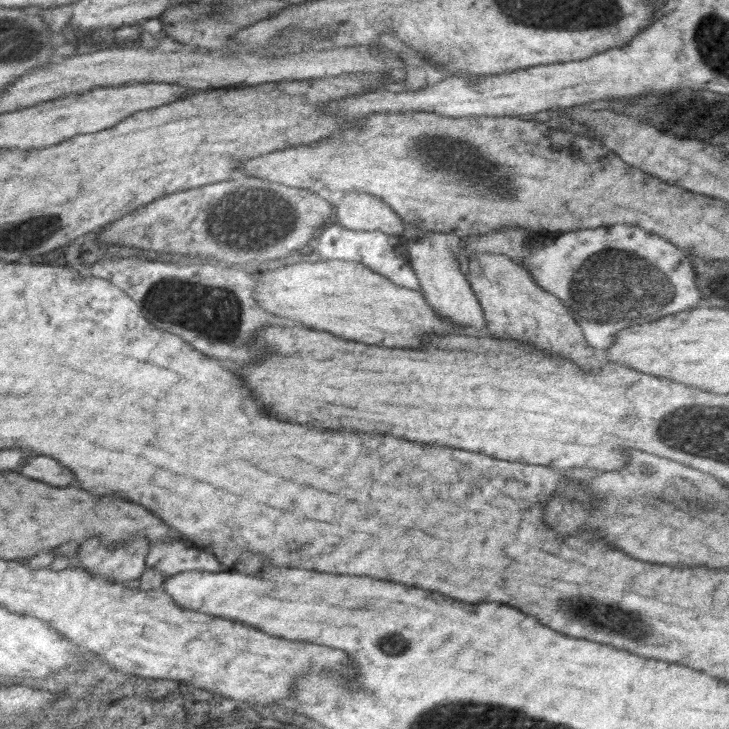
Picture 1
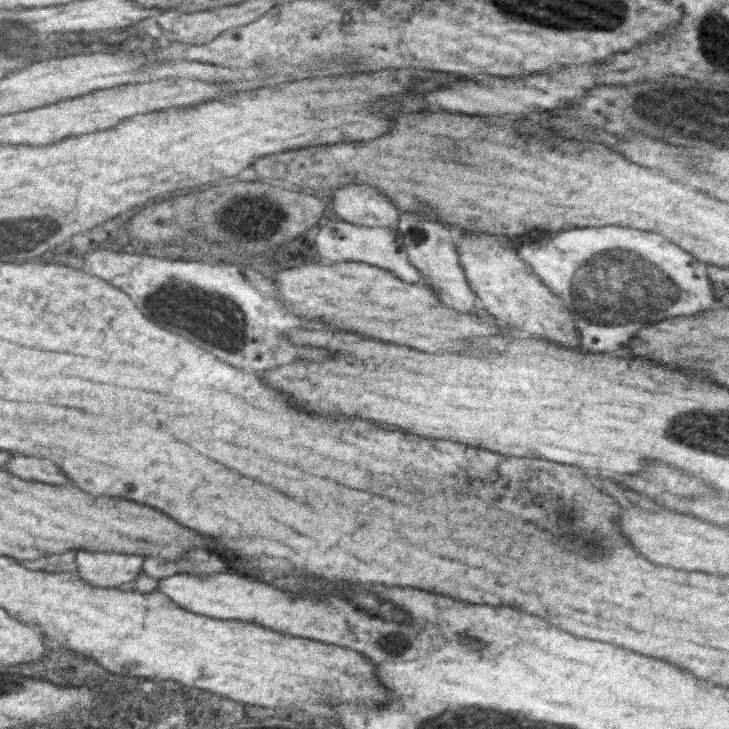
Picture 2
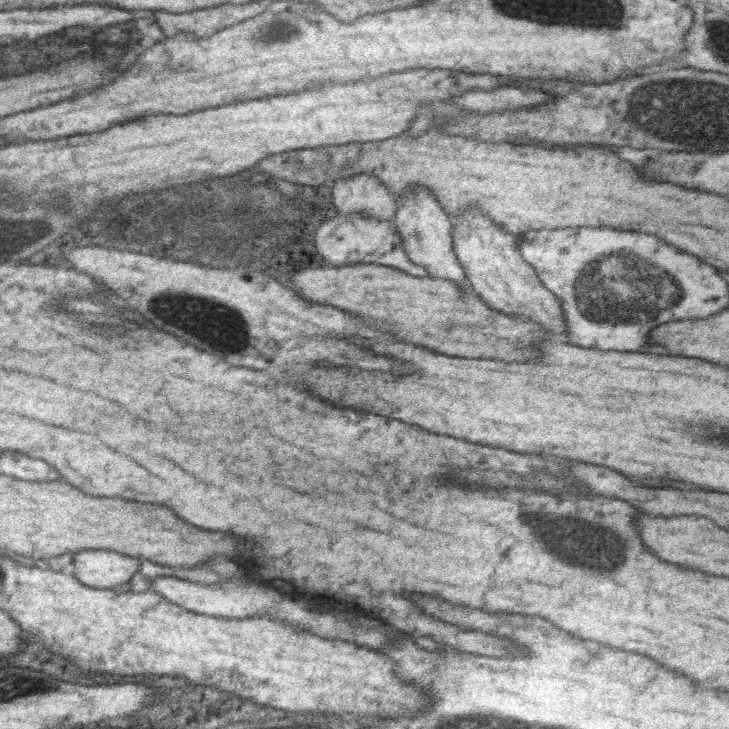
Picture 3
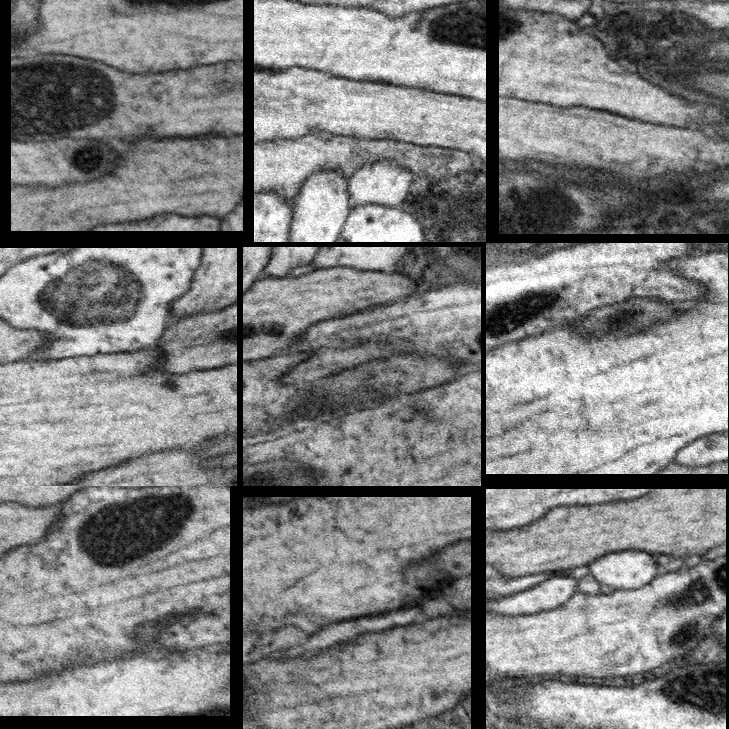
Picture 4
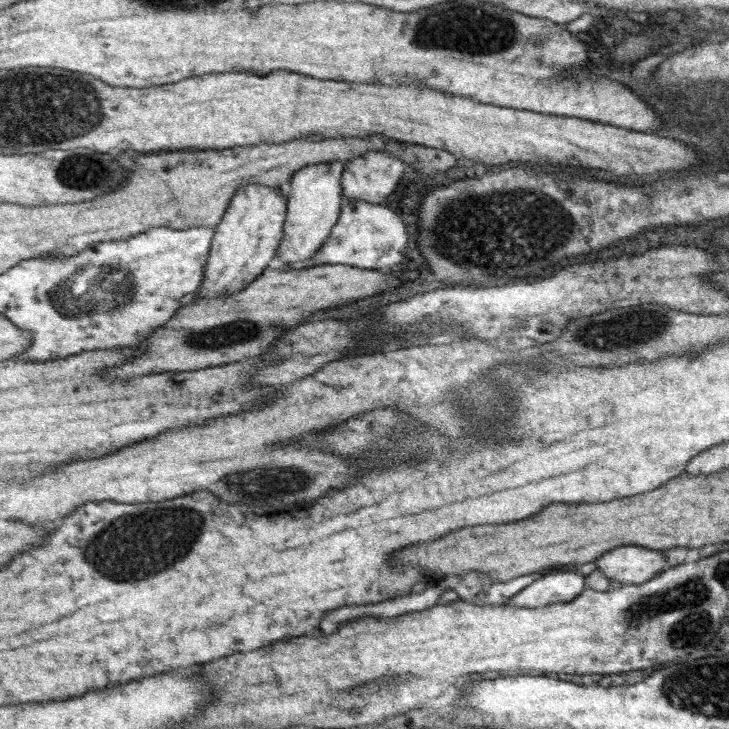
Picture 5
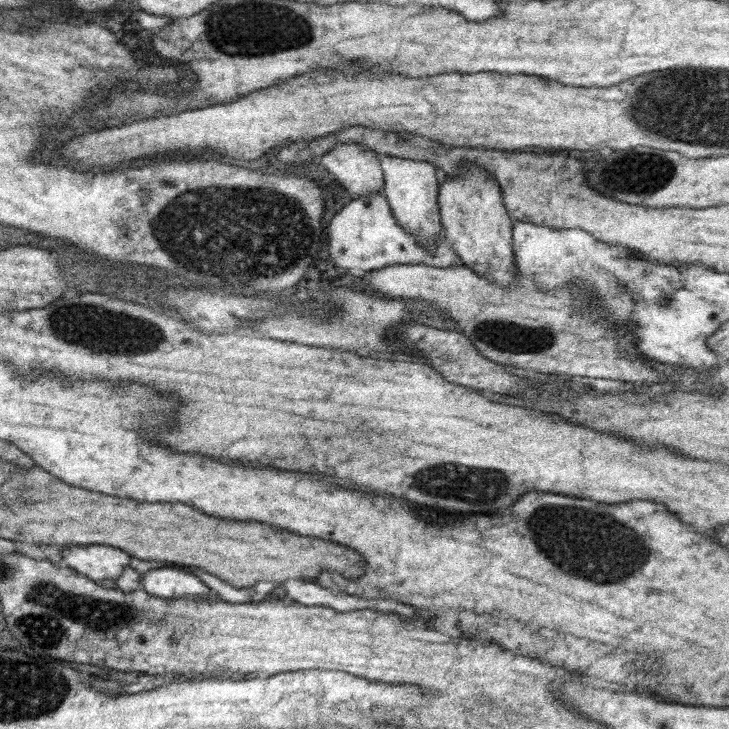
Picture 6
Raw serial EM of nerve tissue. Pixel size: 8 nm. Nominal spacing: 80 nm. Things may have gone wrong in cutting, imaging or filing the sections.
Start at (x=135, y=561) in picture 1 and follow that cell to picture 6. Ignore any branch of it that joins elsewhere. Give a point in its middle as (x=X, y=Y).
(x=98, y=562)

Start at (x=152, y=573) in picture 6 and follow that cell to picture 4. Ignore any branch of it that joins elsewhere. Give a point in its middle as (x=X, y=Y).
(x=548, y=596)

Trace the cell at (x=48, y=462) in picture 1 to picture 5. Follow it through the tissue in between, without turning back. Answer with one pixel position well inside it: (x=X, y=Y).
(x=724, y=456)

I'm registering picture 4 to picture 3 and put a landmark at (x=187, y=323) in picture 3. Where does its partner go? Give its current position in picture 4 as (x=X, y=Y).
(x=539, y=310)

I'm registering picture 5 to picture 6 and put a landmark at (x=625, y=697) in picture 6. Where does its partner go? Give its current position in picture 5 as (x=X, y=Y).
(x=103, y=697)

